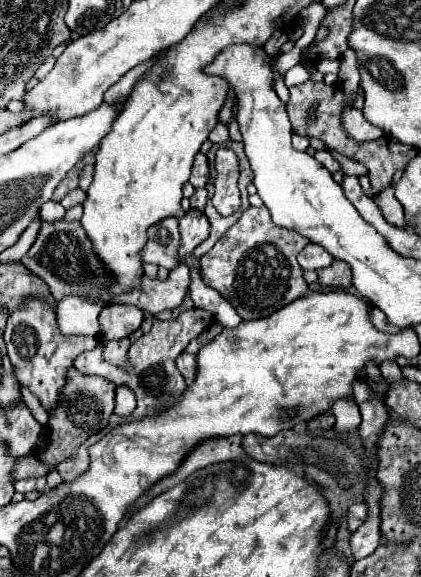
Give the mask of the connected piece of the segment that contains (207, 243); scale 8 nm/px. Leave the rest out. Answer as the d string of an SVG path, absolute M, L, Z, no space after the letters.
M223 143L214 144L211 149L206 154L209 162L210 168L210 178L205 186L208 191L208 199L205 207L205 215L207 215L207 219L209 219L209 225L211 225L211 233L209 233L209 237L201 243L201 245L197 245L195 247L195 251L193 251L193 255L195 257L203 257L223 235L225 235L225 231L239 219L239 213L241 211L237 211L237 213L233 213L233 215L229 215L229 217L221 217L215 207L212 204L212 197L214 194L214 179L216 177L216 171L214 170L214 159L217 149L223 147Z

